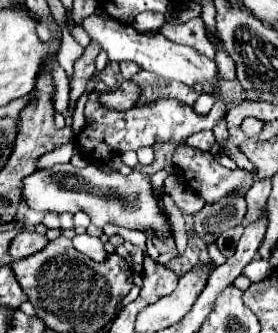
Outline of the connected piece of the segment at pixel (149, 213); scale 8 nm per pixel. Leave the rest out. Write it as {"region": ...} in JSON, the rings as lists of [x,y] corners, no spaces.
{"region":[[[70,163],[54,165],[50,169],[36,169],[22,181],[22,199],[30,209],[38,213],[86,211],[96,227],[102,227],[108,221],[116,221],[118,225],[130,229],[154,229],[158,237],[168,237],[172,233],[168,217],[158,207],[160,197],[156,197],[152,191],[150,177],[136,171],[130,175],[106,173],[92,163],[88,163],[84,169],[78,169]]]}

